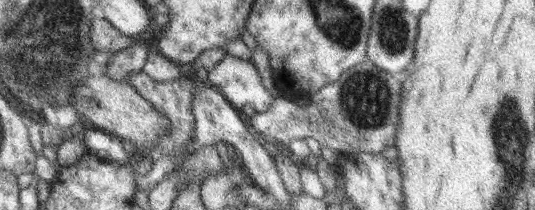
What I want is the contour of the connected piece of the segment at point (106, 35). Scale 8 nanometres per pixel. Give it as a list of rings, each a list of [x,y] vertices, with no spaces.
[[[91,19],[91,44],[95,51],[116,53],[133,45],[135,39],[121,34],[107,19]]]

